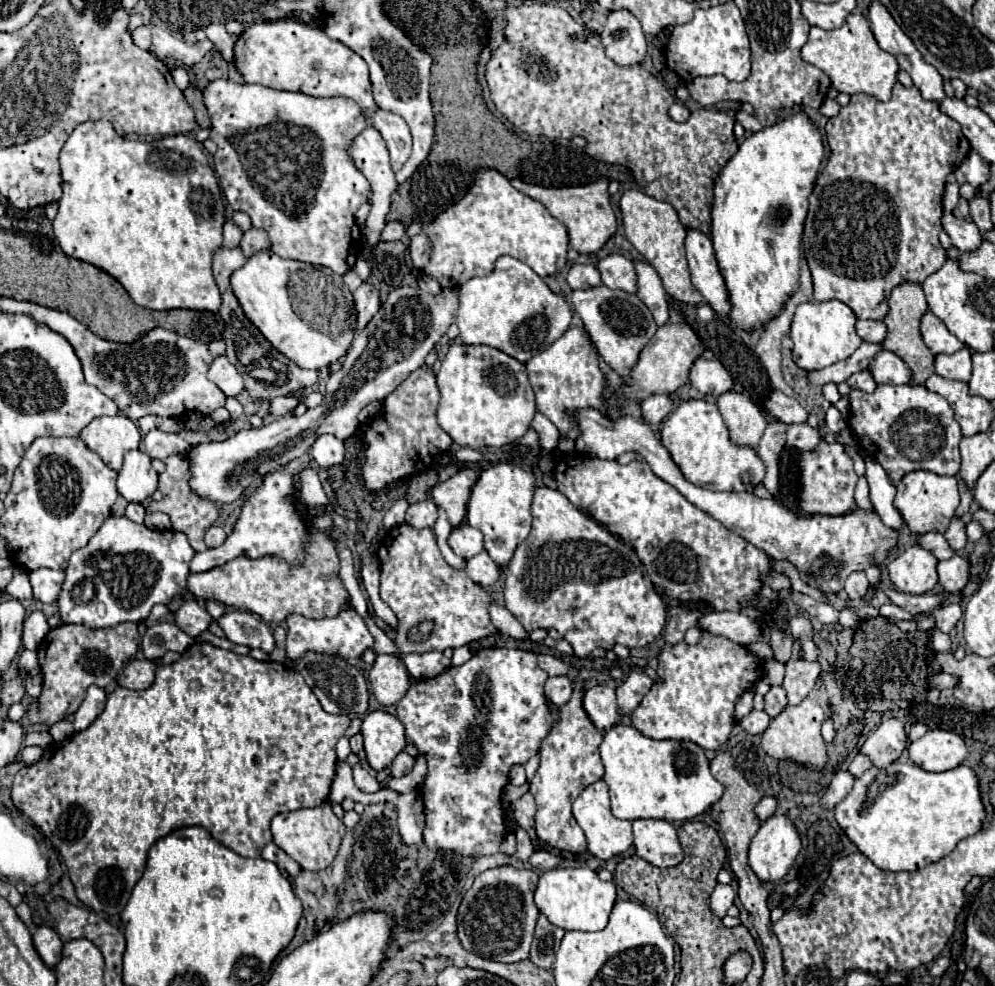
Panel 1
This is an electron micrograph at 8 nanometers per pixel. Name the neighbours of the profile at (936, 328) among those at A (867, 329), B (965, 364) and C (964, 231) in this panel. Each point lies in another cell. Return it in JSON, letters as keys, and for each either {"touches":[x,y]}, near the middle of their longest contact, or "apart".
{"A":"apart","B":{"touches":[950,353]},"C":"apart"}

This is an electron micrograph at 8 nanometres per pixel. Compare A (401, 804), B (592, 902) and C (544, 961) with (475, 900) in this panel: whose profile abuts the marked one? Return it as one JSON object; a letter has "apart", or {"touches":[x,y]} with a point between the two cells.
{"A":"apart","B":{"touches":[534,894]},"C":{"touches":[533,936]}}

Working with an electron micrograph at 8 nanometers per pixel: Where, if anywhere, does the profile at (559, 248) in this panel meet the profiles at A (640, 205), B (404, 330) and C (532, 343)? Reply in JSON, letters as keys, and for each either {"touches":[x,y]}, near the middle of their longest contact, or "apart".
{"A":"apart","B":{"touches":[449,287]},"C":{"touches":[494,266]}}

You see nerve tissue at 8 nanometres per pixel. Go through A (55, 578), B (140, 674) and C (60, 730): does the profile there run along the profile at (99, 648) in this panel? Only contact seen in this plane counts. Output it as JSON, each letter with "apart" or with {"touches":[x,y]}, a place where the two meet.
{"A":"apart","B":{"touches":[122,669]},"C":{"touches":[56,722]}}

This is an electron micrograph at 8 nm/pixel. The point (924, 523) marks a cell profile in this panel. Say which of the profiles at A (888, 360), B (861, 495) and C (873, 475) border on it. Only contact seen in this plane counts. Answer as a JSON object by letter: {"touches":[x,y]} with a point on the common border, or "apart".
{"A":"apart","B":"apart","C":{"touches":[896,507]}}

